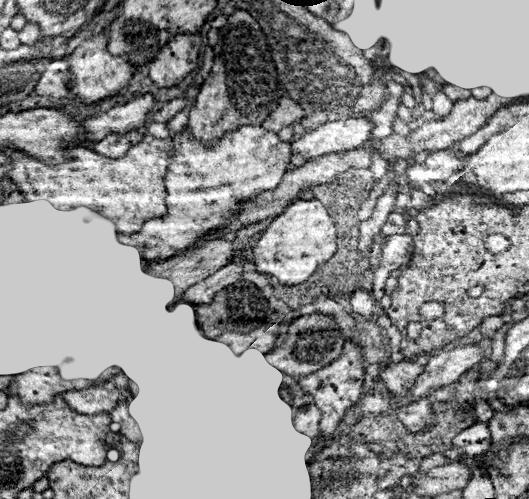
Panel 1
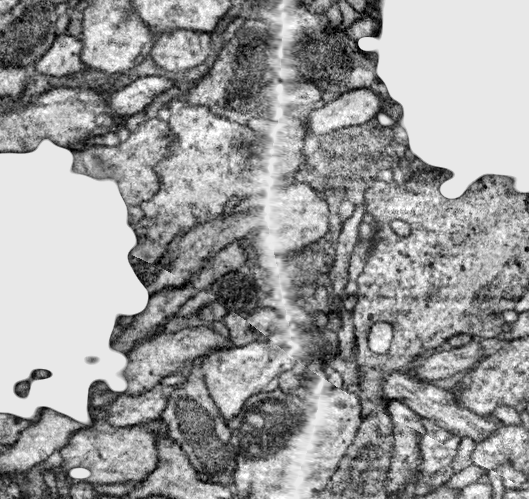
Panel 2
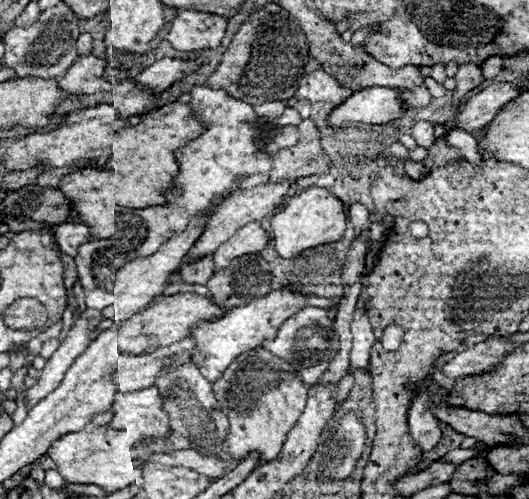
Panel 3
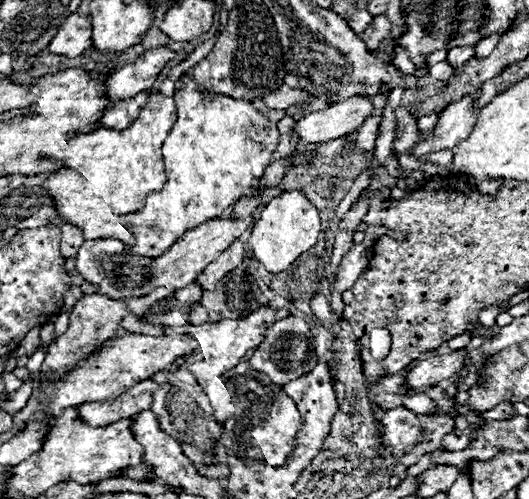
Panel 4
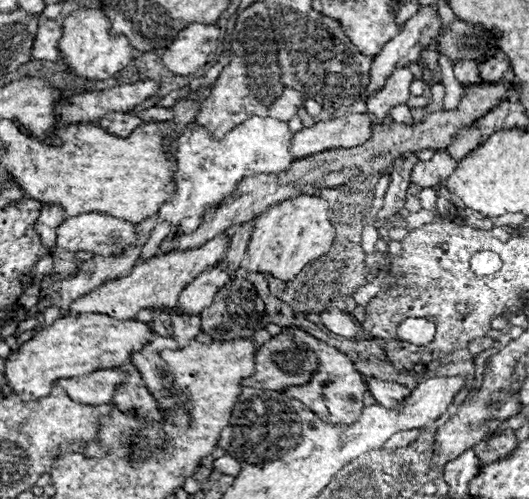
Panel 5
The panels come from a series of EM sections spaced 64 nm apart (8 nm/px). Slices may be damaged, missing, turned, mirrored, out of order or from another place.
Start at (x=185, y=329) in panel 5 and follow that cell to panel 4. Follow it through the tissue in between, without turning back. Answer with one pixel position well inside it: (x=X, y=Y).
(x=192, y=296)

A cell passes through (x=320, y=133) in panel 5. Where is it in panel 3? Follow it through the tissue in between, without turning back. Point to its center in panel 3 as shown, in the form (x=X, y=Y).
(x=375, y=105)

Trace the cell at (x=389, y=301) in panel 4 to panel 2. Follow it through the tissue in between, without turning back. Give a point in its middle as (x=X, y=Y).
(x=475, y=241)

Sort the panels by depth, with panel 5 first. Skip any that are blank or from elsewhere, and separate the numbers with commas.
5, 1, 4, 2, 3

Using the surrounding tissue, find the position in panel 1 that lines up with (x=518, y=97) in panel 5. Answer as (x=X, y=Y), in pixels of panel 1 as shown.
(x=507, y=108)

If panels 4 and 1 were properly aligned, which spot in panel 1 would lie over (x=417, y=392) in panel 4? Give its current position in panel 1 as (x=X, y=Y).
(x=443, y=384)

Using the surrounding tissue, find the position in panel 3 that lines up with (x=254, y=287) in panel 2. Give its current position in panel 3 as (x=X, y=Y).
(x=268, y=270)

